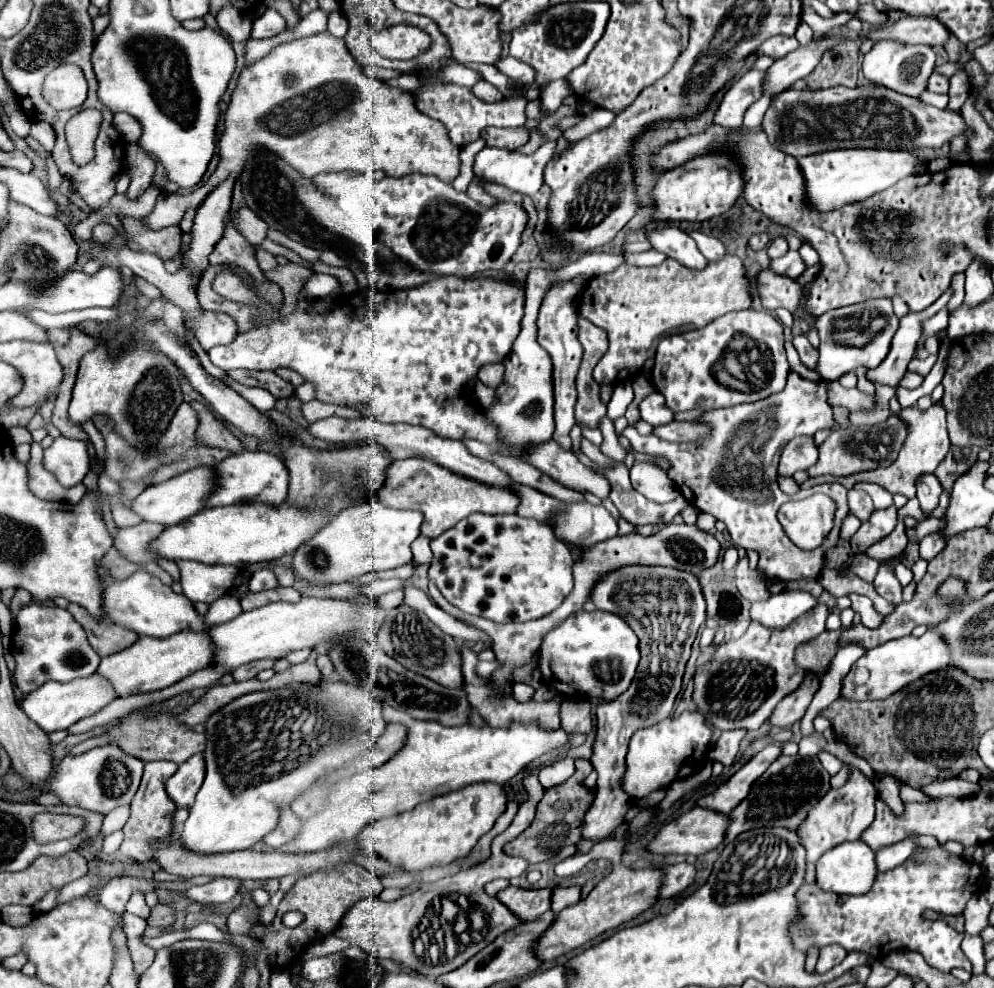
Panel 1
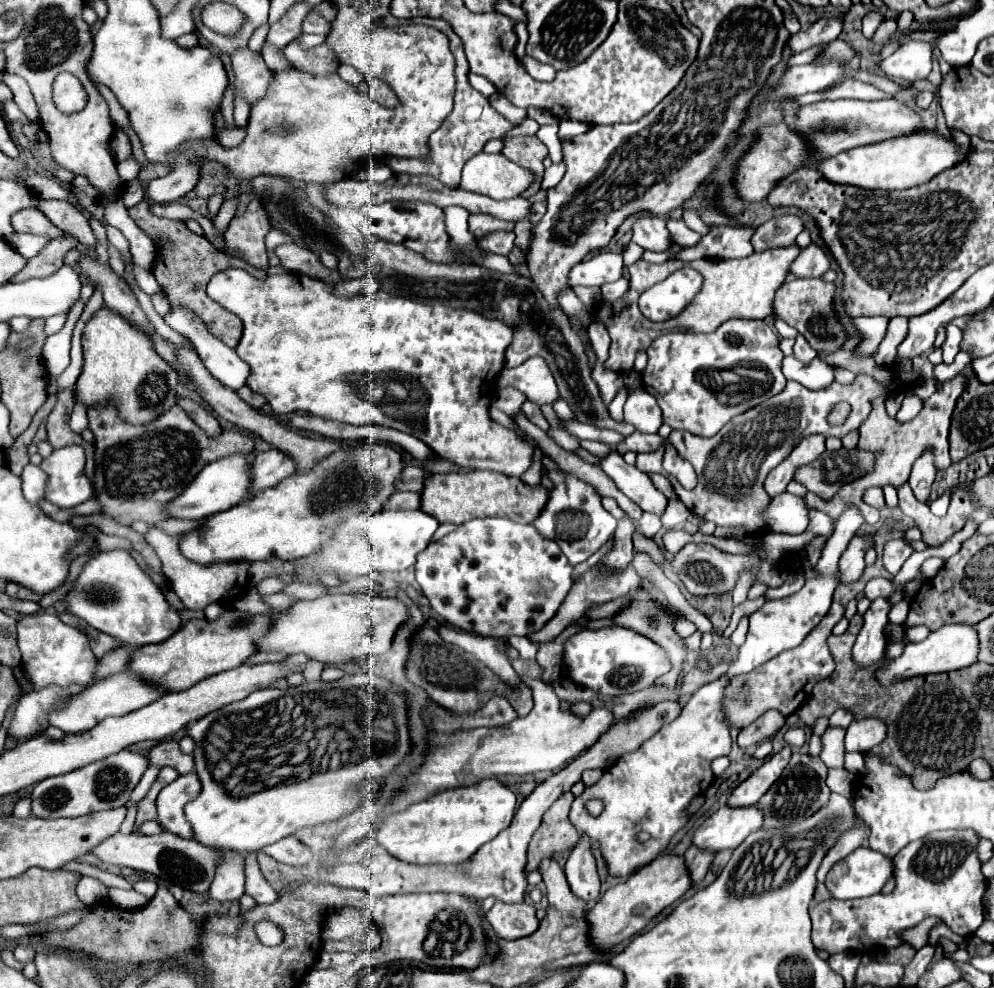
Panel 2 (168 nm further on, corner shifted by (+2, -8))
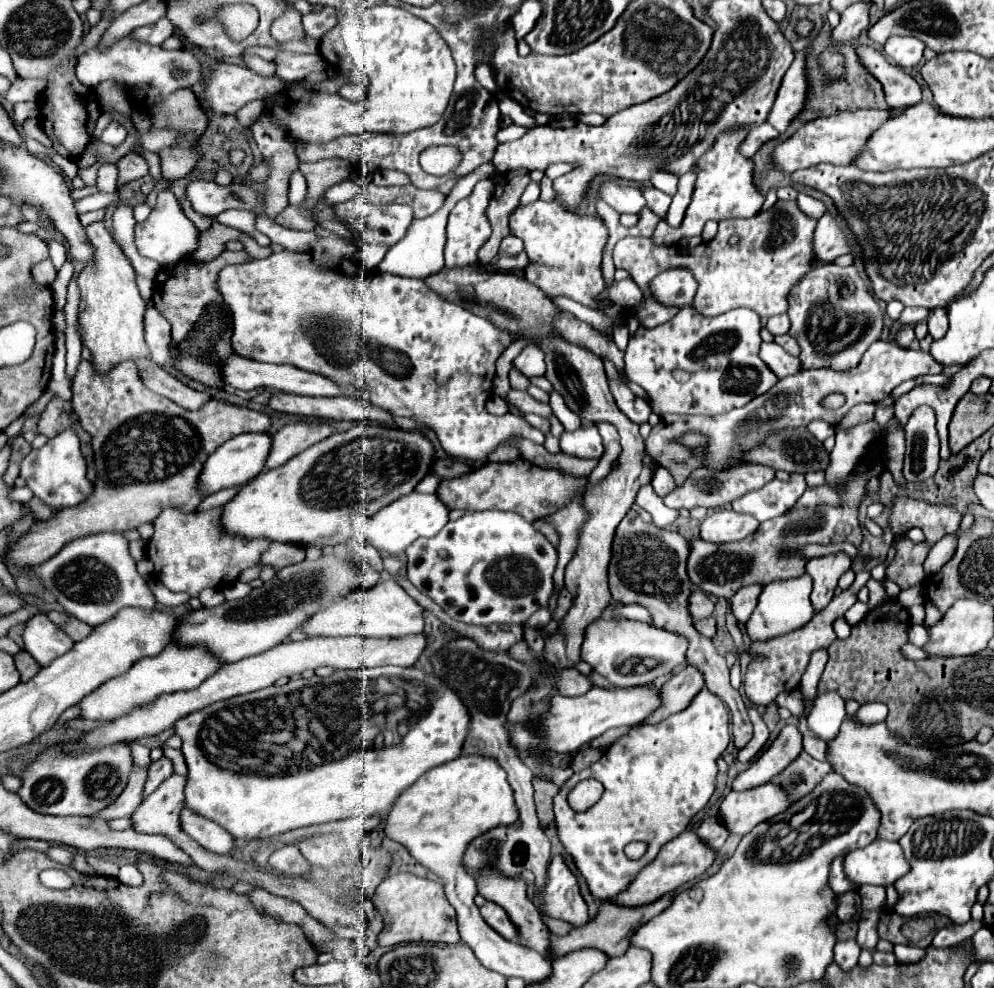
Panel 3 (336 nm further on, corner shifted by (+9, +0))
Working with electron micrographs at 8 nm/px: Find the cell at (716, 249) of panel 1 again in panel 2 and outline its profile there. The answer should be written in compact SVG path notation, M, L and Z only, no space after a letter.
M668 220L668 230L678 246L696 246L702 240L702 234L690 230L684 220Z

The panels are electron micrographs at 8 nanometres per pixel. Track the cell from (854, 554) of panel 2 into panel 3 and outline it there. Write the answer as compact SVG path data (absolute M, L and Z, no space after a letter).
M843 552L821 556L821 558L811 558L807 562L807 572L813 578L811 604L815 612L821 612L831 602L839 576L849 568L851 568L851 558Z

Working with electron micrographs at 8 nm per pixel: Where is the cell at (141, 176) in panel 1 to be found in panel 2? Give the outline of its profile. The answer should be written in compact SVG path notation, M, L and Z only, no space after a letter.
M148 198L140 200L136 206L128 208L130 218L144 230L144 234L148 238L152 238L158 246L156 250L156 260L152 266L152 274L156 276L156 280L160 282L160 286L168 292L170 304L182 304L190 310L194 310L204 324L208 326L208 330L218 336L224 344L228 344L230 348L236 348L236 344L242 338L242 322L240 318L236 318L232 312L224 310L220 304L216 304L214 300L210 300L206 296L206 284L208 280L214 276L214 272L226 270L228 268L241 268L257 279L265 279L267 274L265 270L257 269L250 266L242 260L236 260L224 252L216 252L212 248L212 244L198 234L192 234L184 222L176 222L176 220L166 220L166 218L158 218L150 212L150 202Z

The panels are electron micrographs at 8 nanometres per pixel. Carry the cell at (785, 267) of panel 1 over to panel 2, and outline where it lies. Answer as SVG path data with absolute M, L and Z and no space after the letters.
M810 244L790 264L790 274L794 274L796 278L818 278L830 268L830 260L832 260L832 256L828 256L826 248L818 248L818 246Z

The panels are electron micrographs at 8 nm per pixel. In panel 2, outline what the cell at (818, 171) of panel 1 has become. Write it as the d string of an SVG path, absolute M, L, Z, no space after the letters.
M916 132L912 136L900 136L898 140L886 140L880 144L840 152L822 160L818 164L818 172L832 184L858 186L868 190L904 190L932 180L932 176L956 166L960 160L964 160L964 156L960 156L952 140L932 132Z

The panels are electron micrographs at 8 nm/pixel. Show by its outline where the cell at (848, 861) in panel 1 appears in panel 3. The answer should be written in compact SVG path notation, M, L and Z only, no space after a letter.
M875 840L845 856L845 874L849 880L857 880L857 886L895 884L905 872L909 872L909 862L905 860L899 842Z

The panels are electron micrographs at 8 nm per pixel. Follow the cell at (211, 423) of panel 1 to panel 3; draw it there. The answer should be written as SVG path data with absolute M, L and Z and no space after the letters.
M149 358L137 360L137 368L139 368L143 384L149 390L173 400L175 404L179 404L187 410L197 410L197 408L201 408L201 404L205 404L211 398L207 392L197 392L197 390L189 388L187 384L183 384L181 380L173 378L165 368L161 368L159 364L155 364Z

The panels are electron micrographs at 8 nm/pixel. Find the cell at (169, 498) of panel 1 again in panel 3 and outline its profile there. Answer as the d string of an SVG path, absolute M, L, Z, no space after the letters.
M249 432L249 434L239 434L231 440L227 440L223 446L219 446L209 456L209 460L203 466L203 472L199 476L201 492L215 494L223 488L233 488L233 486L253 480L259 472L263 472L269 450L271 450L271 434L267 434L267 432Z

